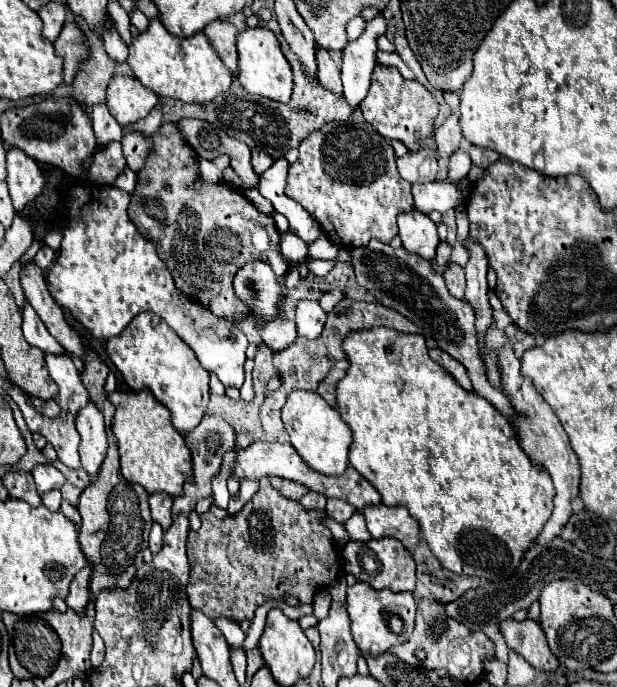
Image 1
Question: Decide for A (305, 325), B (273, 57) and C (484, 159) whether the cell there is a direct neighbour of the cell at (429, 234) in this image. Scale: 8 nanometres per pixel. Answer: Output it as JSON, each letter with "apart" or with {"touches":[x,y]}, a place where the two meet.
{"A":"apart","B":"apart","C":"apart"}

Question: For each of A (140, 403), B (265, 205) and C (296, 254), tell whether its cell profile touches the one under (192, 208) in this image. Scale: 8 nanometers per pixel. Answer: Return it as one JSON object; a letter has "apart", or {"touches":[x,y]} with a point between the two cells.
{"A":"apart","B":{"touches":[254,205]},"C":{"touches":[281,250]}}

